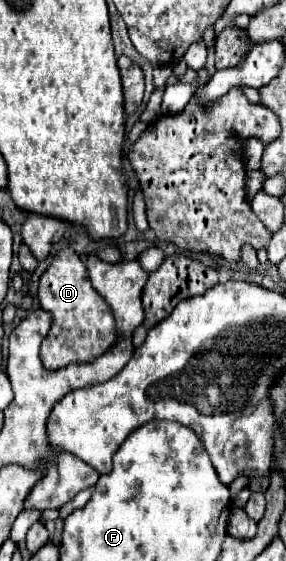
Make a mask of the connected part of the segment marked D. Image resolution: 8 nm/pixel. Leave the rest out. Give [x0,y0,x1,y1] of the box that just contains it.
[38,248,116,370]

